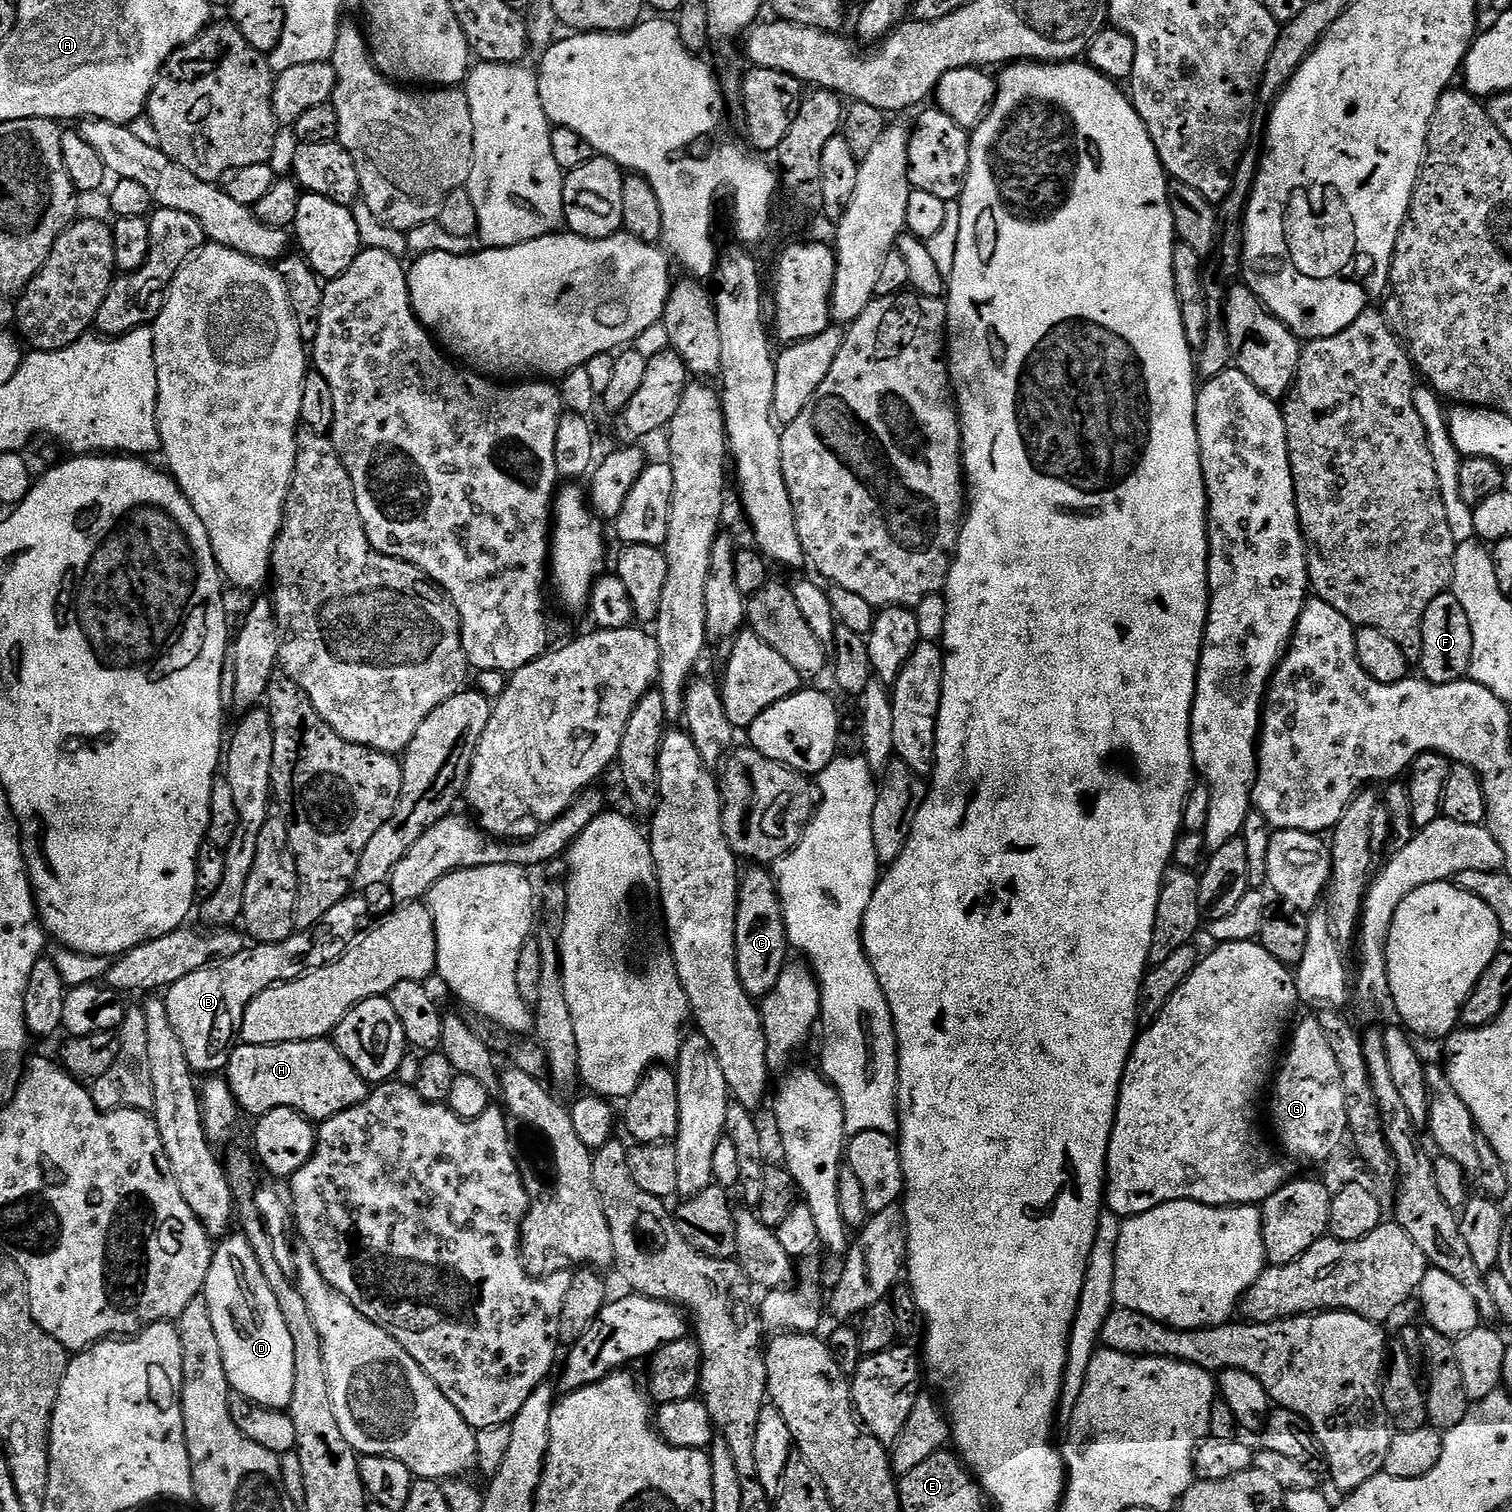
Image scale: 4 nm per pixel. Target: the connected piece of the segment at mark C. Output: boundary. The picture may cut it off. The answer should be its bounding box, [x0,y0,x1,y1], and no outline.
[736,866,790,998]

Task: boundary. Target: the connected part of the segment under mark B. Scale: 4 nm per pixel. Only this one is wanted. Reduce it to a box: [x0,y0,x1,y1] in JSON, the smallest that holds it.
[163,898,363,1073]

